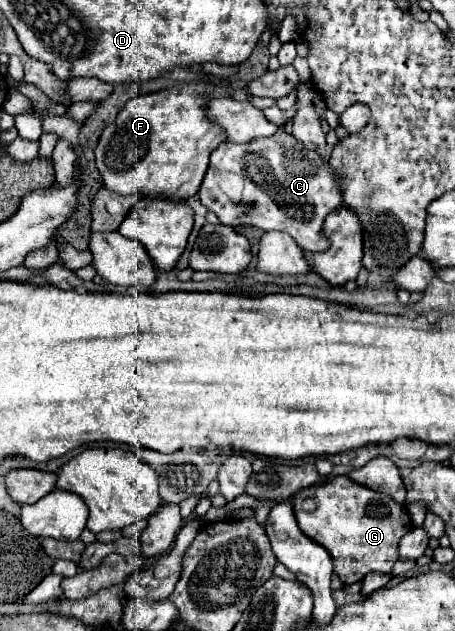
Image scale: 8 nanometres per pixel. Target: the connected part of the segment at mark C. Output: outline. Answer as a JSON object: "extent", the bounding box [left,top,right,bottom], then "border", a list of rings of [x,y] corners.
{"extent":[200,126,342,252],"border":[[[282,126],[274,136],[252,140],[250,144],[230,144],[222,142],[210,156],[210,166],[204,176],[204,182],[200,186],[200,202],[212,210],[218,220],[226,226],[256,226],[266,232],[278,230],[290,234],[304,250],[308,252],[324,252],[330,248],[330,240],[326,240],[326,234],[322,232],[324,218],[336,210],[342,204],[342,178],[330,168],[330,162],[326,162],[316,152],[310,152],[300,156],[296,152],[296,140],[292,134],[288,134]]]}

